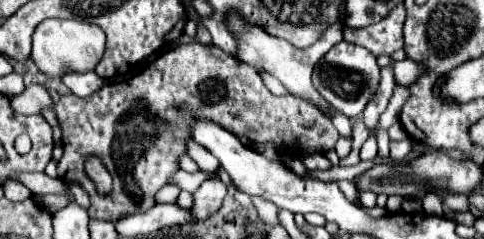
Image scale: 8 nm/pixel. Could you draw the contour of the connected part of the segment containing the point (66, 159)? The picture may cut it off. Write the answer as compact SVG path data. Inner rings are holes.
M181 45L175 47L175 55L161 55L151 61L141 75L123 83L107 83L87 99L63 95L59 105L55 105L63 131L63 157L57 163L57 175L61 181L79 183L89 193L91 219L115 223L123 215L147 211L155 205L153 195L179 169L177 157L187 151L185 141L191 137L191 131L179 119L179 111L175 111L177 105L195 111L195 115L215 119L215 123L227 127L237 137L245 135L253 143L273 141L281 155L297 149L323 153L335 147L339 139L333 123L317 107L293 95L275 97L251 65L241 63L215 45ZM157 133L169 133L173 143L153 143ZM93 155L101 159L113 177L113 191L103 197L83 173L85 163Z

